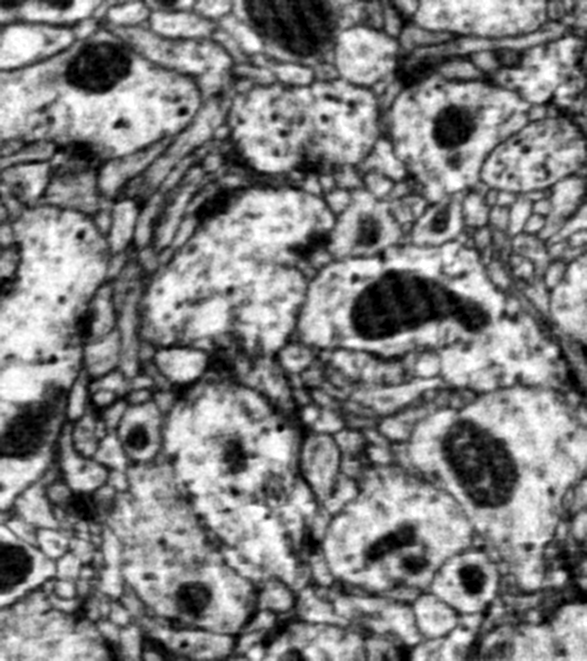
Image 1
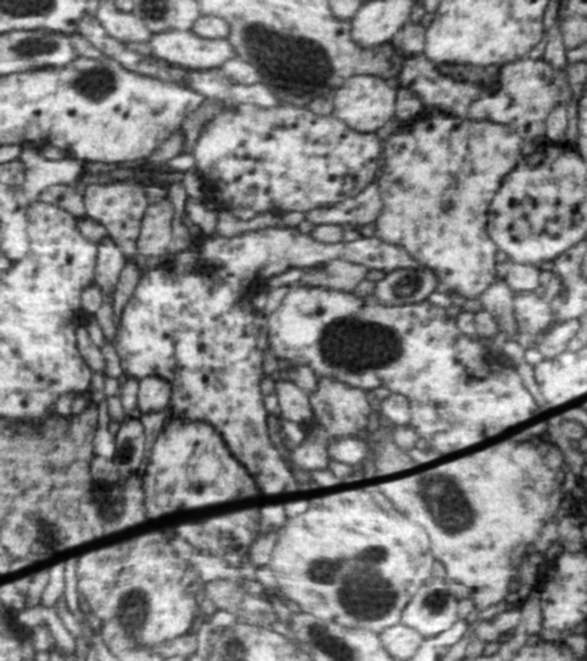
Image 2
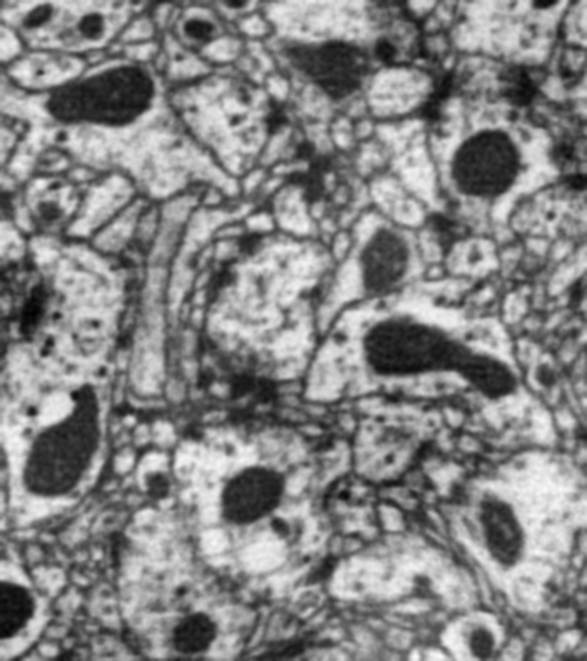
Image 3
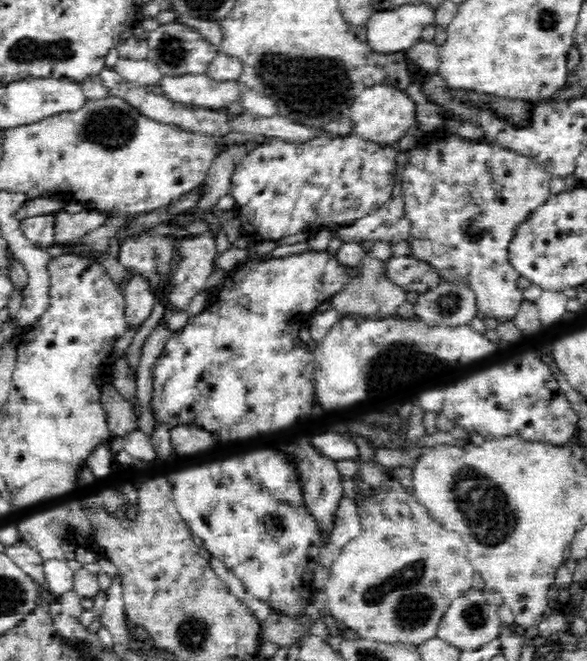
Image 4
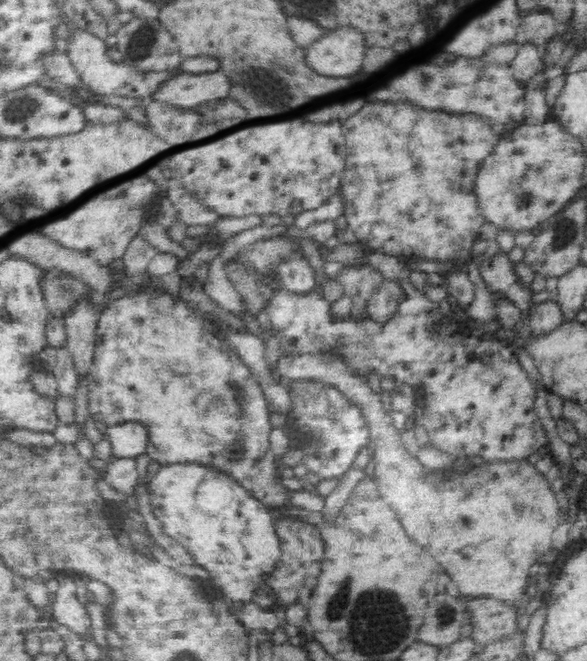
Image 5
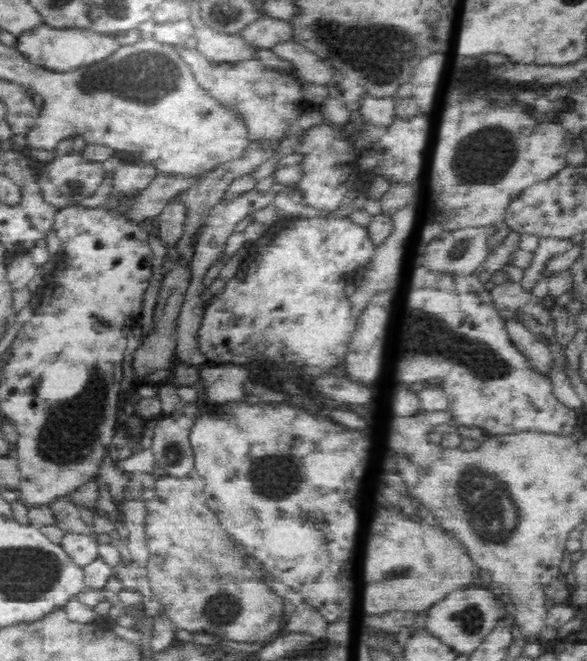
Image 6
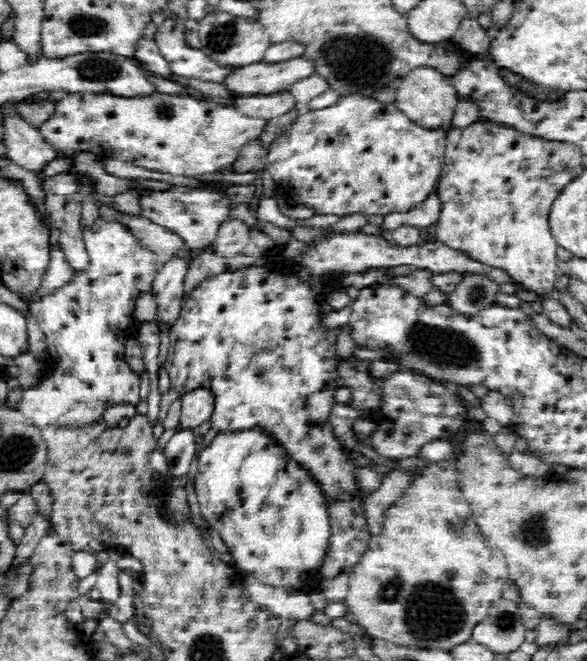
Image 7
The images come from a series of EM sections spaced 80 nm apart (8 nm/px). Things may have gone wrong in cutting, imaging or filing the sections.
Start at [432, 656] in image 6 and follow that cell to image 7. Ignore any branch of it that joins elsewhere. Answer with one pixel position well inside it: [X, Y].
[471, 658]

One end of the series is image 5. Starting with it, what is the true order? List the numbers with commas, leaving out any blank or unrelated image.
5, 7, 2, 4, 1, 6, 3

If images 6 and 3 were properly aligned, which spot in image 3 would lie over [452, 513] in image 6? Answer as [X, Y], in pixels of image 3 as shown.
[465, 529]

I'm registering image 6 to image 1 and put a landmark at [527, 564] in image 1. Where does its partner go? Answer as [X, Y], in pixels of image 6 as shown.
[531, 603]

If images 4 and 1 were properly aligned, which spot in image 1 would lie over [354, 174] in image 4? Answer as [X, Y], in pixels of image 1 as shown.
[341, 116]

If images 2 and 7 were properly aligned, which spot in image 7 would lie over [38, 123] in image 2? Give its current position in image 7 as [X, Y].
[99, 141]

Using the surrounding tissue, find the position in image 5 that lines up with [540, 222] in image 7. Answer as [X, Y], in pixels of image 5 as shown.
[459, 202]

